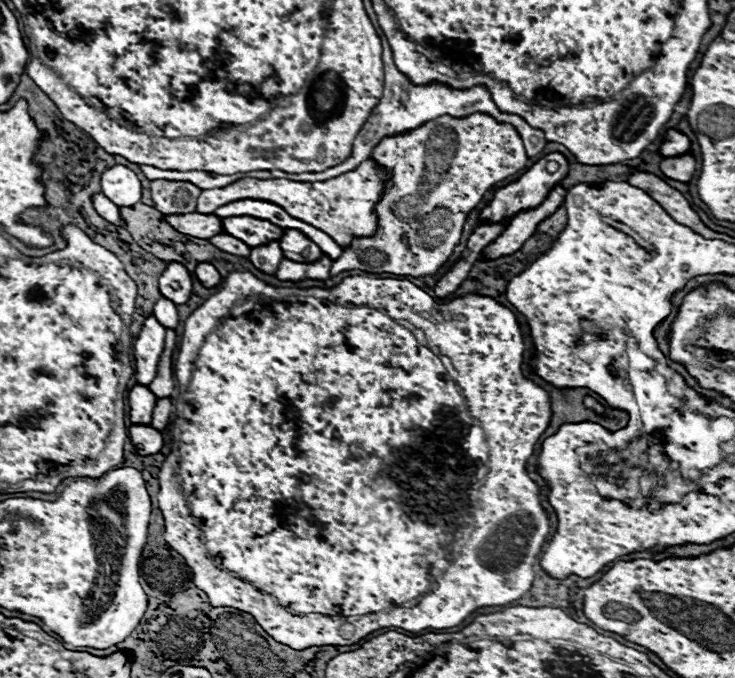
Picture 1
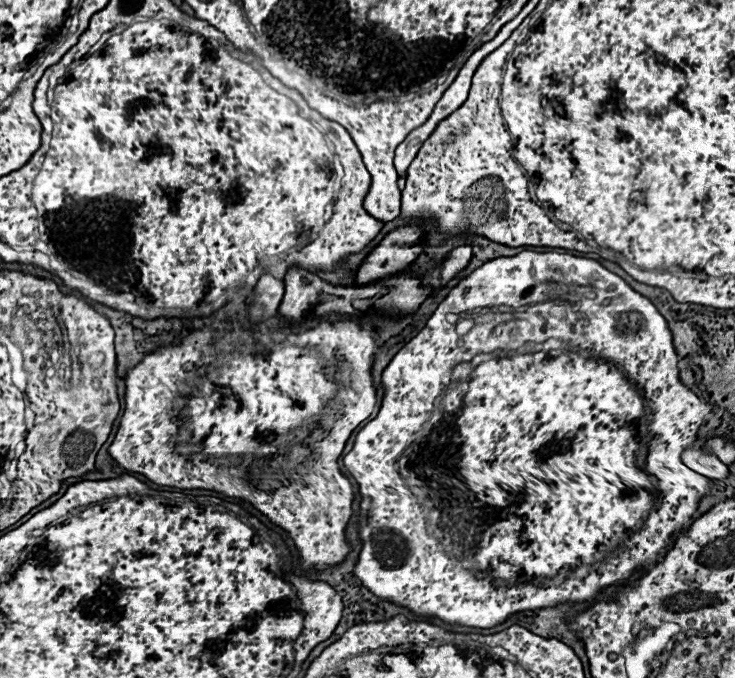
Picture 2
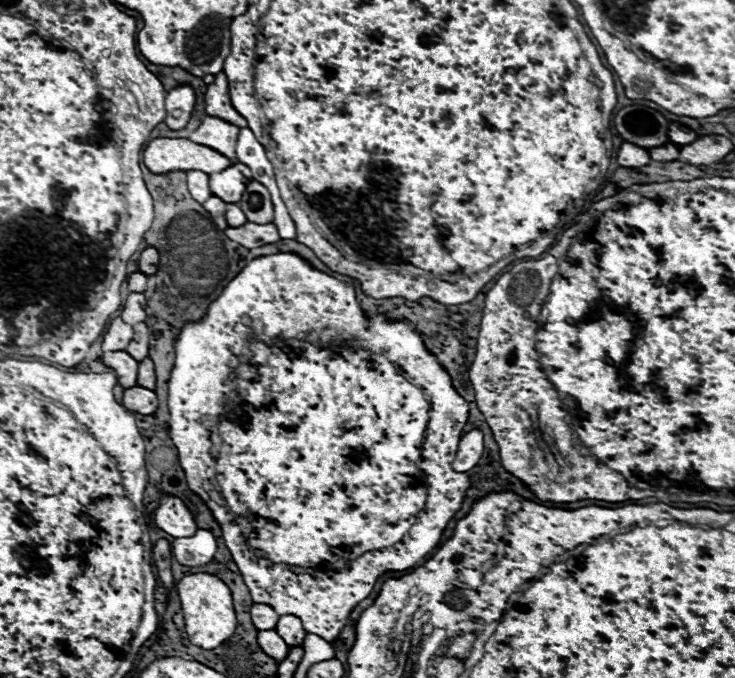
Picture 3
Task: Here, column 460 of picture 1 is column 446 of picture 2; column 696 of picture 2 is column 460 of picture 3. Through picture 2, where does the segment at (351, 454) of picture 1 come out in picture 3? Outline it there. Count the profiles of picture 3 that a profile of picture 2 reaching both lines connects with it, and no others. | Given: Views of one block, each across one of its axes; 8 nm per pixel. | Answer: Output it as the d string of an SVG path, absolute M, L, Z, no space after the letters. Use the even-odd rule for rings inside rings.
M276 254L276 256L260 256L260 258L252 260L248 266L244 266L244 270L242 270L242 272L240 272L232 282L228 282L228 286L222 290L222 294L220 294L220 296L210 304L210 308L208 308L208 312L206 312L206 318L204 318L204 320L200 320L200 322L190 322L190 324L186 324L186 326L182 328L180 336L178 336L178 338L176 338L176 342L174 342L176 358L174 358L174 368L172 368L172 372L170 372L170 382L168 382L168 408L170 408L170 420L168 420L168 426L170 426L170 438L172 438L172 442L174 442L176 450L178 450L180 466L182 466L182 470L184 470L184 474L186 474L186 480L188 480L188 488L190 488L192 492L196 492L196 494L206 502L206 506L212 510L214 518L216 518L216 520L218 520L218 524L222 526L222 537L224 542L226 542L226 546L228 546L228 550L230 550L230 554L232 554L234 562L236 562L236 564L238 564L238 568L240 568L240 574L242 574L244 584L248 586L248 590L250 590L250 594L252 594L252 600L254 600L256 604L268 604L268 606L272 606L280 616L282 616L282 614L294 614L294 616L298 616L298 618L302 620L302 624L304 624L304 630L306 630L306 632L316 634L316 636L320 636L320 638L324 638L324 640L328 640L328 642L334 642L334 640L338 638L338 632L344 628L344 624L346 624L346 620L348 620L348 614L352 612L352 608L354 608L360 600L364 600L364 598L372 592L374 582L376 582L376 578L378 578L380 574L384 574L384 572L402 572L402 570L408 570L408 568L416 566L424 556L428 556L428 554L430 554L430 552L440 544L442 530L448 526L448 522L450 522L450 520L454 518L454 514L460 510L462 500L464 500L464 496L466 496L466 490L470 488L470 478L468 478L468 474L466 474L466 472L462 472L462 474L460 474L460 472L454 472L454 470L452 470L452 460L454 460L454 456L456 456L456 452L458 452L460 434L462 434L462 428L464 428L464 424L466 424L466 420L468 420L468 402L466 402L466 400L464 400L464 398L462 398L462 396L452 388L452 380L450 380L448 372L446 372L438 362L434 362L434 360L432 360L430 352L426 352L426 350L424 350L422 336L420 336L418 332L414 332L412 328L410 328L410 332L406 332L408 328L410 328L410 326L408 326L408 324L404 324L404 321L392 321L389 316L384 313L377 314L373 318L368 318L365 314L360 312L360 308L358 308L358 304L356 304L356 296L354 296L354 288L352 288L352 286L348 286L346 282L340 282L340 280L336 280L336 278L328 276L328 274L322 274L322 272L314 270L306 260L302 260L302 258L300 258L300 256L296 256L296 254ZM226 318L238 318L238 322L228 324L228 322L226 322ZM242 318L244 318L244 320L242 320ZM306 330L309 331L310 334L313 334L313 337L317 336L320 338L321 342L328 348L334 344L334 341L329 338L335 337L340 340L342 339L347 341L347 335L340 335L345 331L349 335L358 336L360 341L366 341L366 343L360 343L363 350L370 350L374 352L374 354L384 354L386 358L384 358L384 356L374 356L372 352L342 354L342 352L318 350L318 348L314 348L310 342L287 340L294 339L299 332L306 333ZM406 334L408 334L408 336L406 336ZM254 337L258 337L265 344L260 344L260 342L258 342L258 338ZM274 340L276 340L276 342L274 342L274 346L271 346L271 342ZM248 350L252 352L252 356L250 356L250 358L246 358ZM388 360L390 360L390 362L388 362ZM394 364L396 364L396 368L398 368L400 372L394 368ZM402 374L408 374L408 376L402 376ZM412 384L414 384L414 386L412 386ZM426 428L428 428L428 430L426 430ZM428 494L430 494L430 502L428 502ZM404 536L406 536L406 538L404 538ZM366 554L370 554L370 558L368 558L368 566L366 566L366 558L364 558ZM340 556L348 556L348 558L350 558L348 568L346 568L346 564L344 564L344 562L340 562L340 564L344 566L342 570L340 570L338 566L336 566L336 568L334 568L334 566L326 566L326 572L324 572L324 564L326 564L326 562L338 562L338 560L340 560ZM350 566L352 566L352 568L350 568ZM296 568L318 568L318 570L322 570L322 572L316 572L316 574L312 574L312 572L296 572Z

